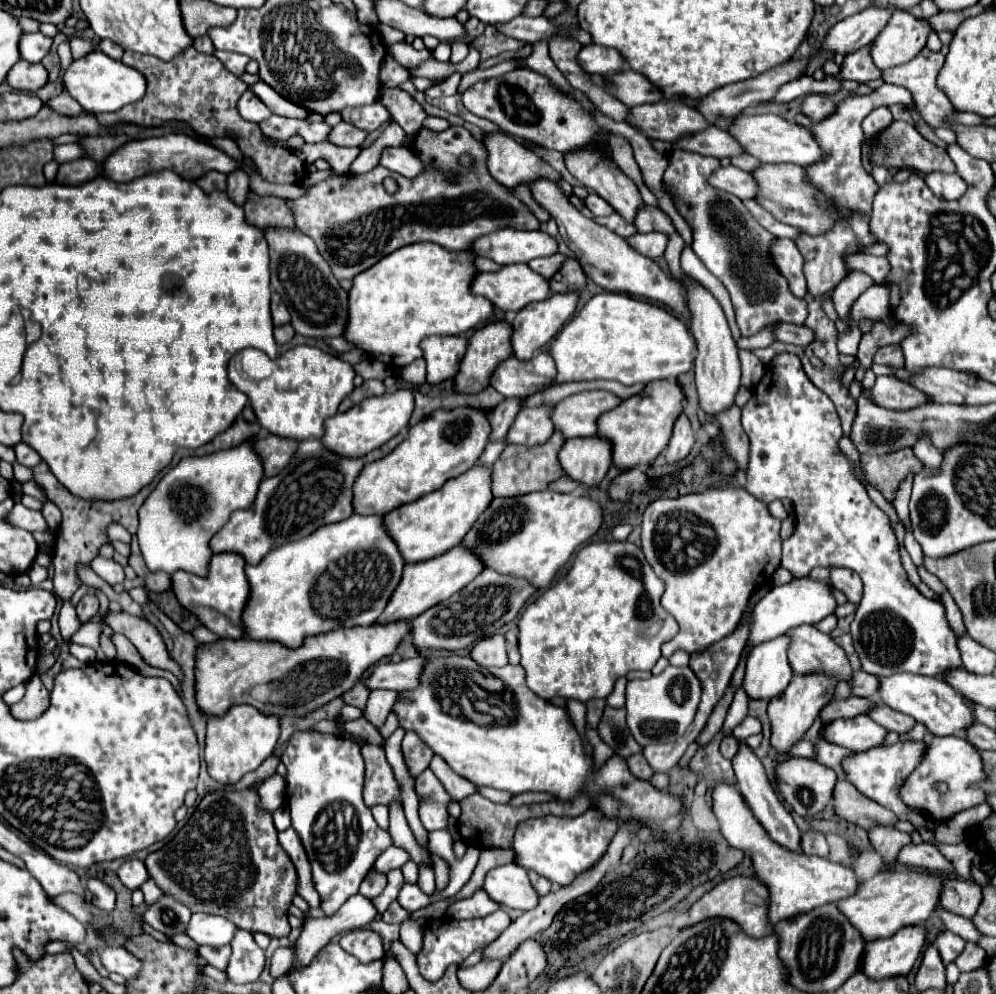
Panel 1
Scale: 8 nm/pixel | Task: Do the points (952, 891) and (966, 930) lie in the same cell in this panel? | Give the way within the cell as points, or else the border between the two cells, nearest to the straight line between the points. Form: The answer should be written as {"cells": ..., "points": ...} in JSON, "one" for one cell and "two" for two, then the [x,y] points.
{"cells":"two","points":[[940,905],[945,910],[948,910],[948,913],[957,914],[958,917],[971,919]]}

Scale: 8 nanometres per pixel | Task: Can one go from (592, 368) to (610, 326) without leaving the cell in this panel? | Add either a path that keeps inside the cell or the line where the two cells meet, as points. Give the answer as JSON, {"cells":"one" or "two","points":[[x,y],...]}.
{"cells":"one","points":[[594,369],[607,359]]}

